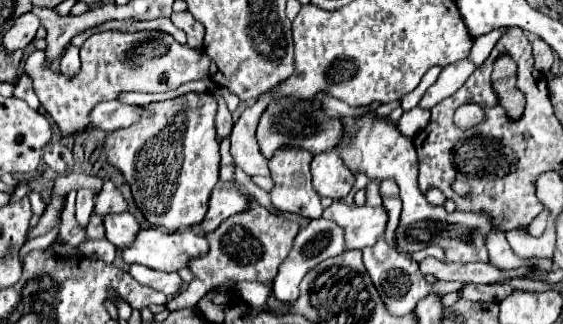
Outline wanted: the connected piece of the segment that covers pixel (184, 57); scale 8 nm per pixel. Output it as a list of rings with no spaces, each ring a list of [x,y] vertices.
[[[105,31],[91,35],[81,47],[81,73],[75,77],[65,77],[53,73],[45,67],[45,51],[37,49],[29,55],[25,71],[33,79],[35,93],[45,107],[45,111],[55,119],[63,135],[75,131],[87,131],[89,111],[101,103],[111,101],[119,91],[141,91],[141,93],[163,93],[173,91],[189,81],[201,81],[209,77],[211,57],[203,49],[193,49],[189,45],[177,43],[171,35],[161,31],[137,31],[119,33]]]

